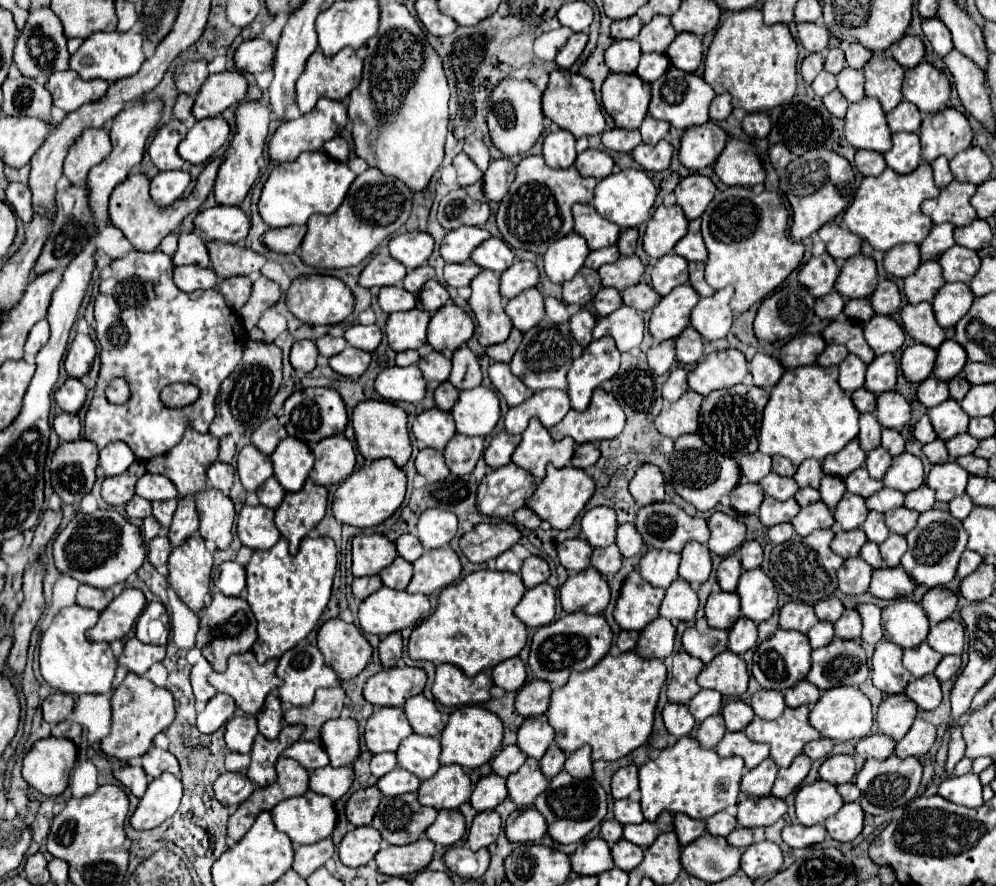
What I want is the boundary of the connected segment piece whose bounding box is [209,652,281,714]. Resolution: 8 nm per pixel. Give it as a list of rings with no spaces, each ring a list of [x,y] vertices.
[[[245,652],[231,656],[229,668],[223,674],[213,672],[209,684],[217,692],[233,696],[235,704],[245,714],[257,714],[265,696],[279,688],[281,680],[275,674],[275,662],[259,664],[253,652]]]

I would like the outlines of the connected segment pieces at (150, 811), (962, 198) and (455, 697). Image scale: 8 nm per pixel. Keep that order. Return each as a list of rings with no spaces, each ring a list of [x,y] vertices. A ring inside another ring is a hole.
[[[171,774],[155,778],[131,816],[135,830],[153,830],[171,818],[181,802],[181,780]]]
[[[953,180],[947,188],[941,190],[937,198],[925,200],[921,204],[921,210],[933,220],[933,224],[951,222],[953,226],[967,226],[977,218],[975,208],[969,202],[975,194],[975,188],[977,186],[969,182]]]
[[[439,664],[433,682],[433,696],[443,706],[467,706],[487,702],[493,680],[487,672],[469,678],[453,664]]]

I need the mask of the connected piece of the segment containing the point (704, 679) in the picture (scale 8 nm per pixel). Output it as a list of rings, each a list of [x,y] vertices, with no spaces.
[[[727,650],[705,664],[697,680],[701,688],[719,690],[723,696],[741,696],[747,690],[749,674],[745,660]]]

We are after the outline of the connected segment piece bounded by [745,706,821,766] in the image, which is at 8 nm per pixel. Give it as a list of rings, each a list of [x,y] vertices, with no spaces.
[[[799,706],[799,708],[785,708],[785,712],[781,714],[781,718],[777,720],[761,720],[755,718],[747,728],[745,734],[755,740],[755,742],[767,742],[771,746],[771,758],[775,760],[777,766],[789,766],[793,762],[795,756],[799,756],[803,752],[803,746],[811,740],[819,740],[819,732],[809,724],[809,706]]]

